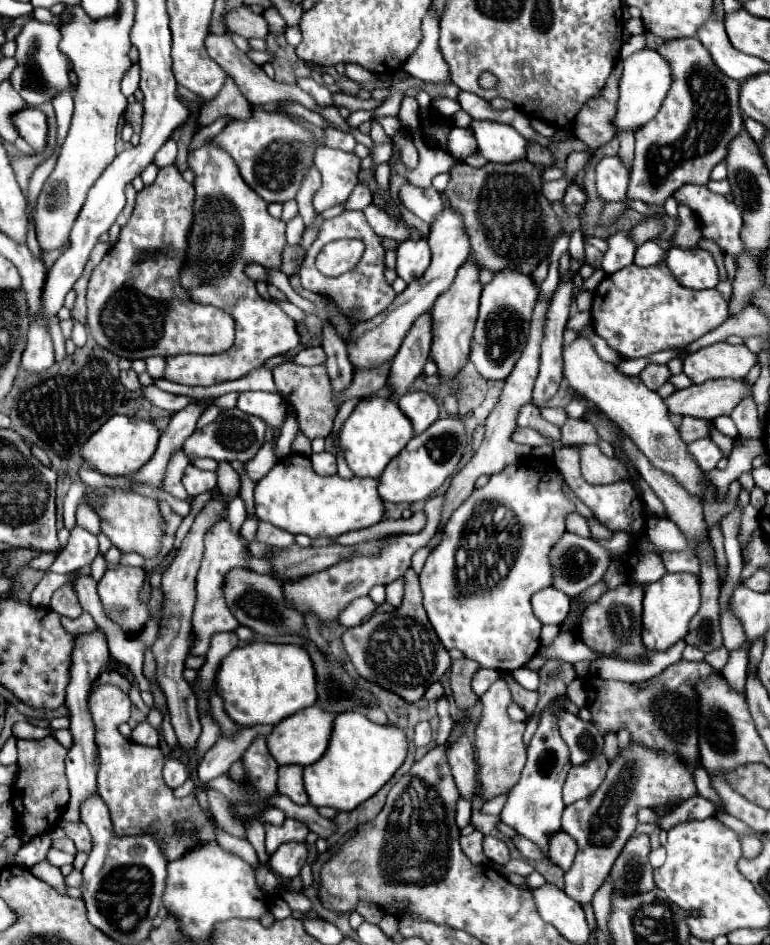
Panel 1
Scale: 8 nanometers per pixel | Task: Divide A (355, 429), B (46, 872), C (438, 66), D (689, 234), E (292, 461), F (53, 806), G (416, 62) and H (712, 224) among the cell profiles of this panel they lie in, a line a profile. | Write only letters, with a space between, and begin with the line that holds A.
A
B
C G
D
E
F
H

